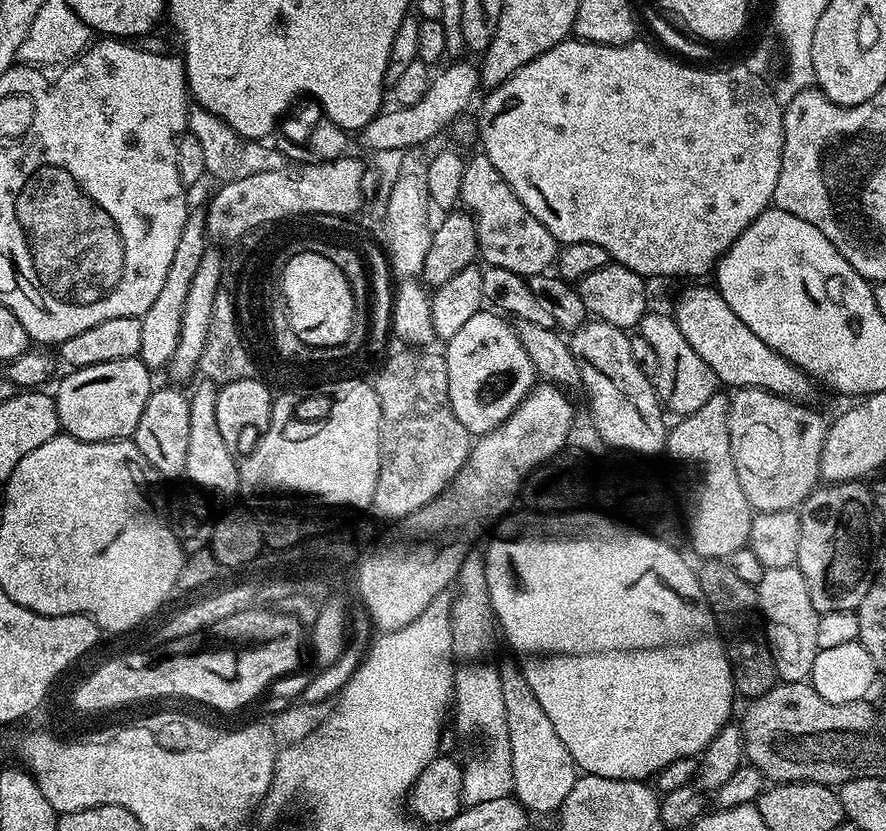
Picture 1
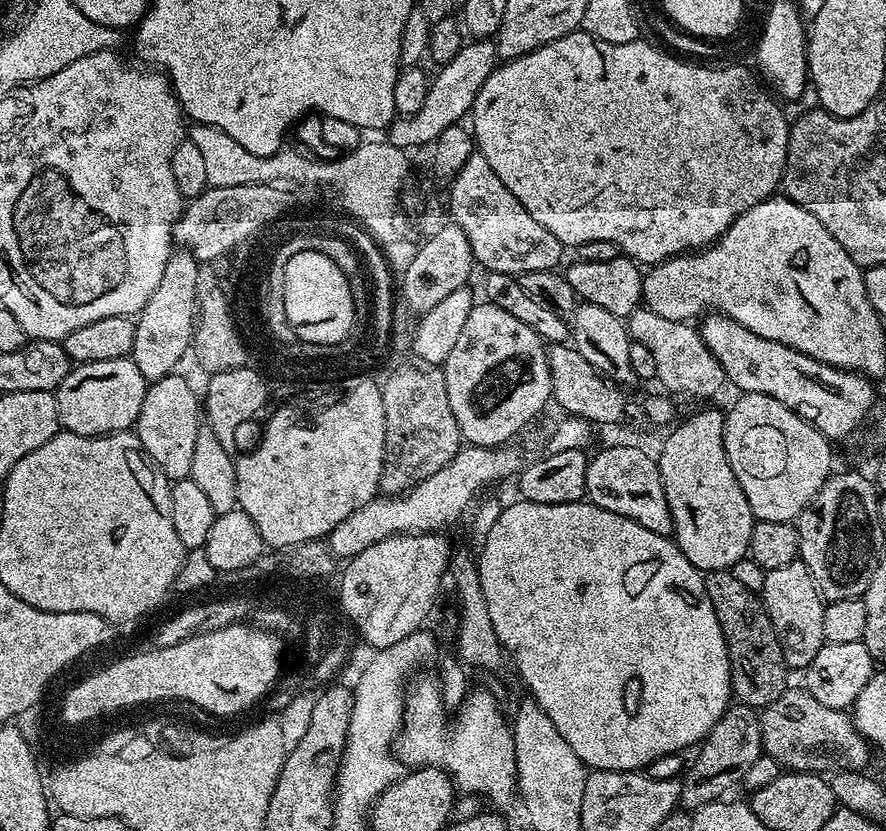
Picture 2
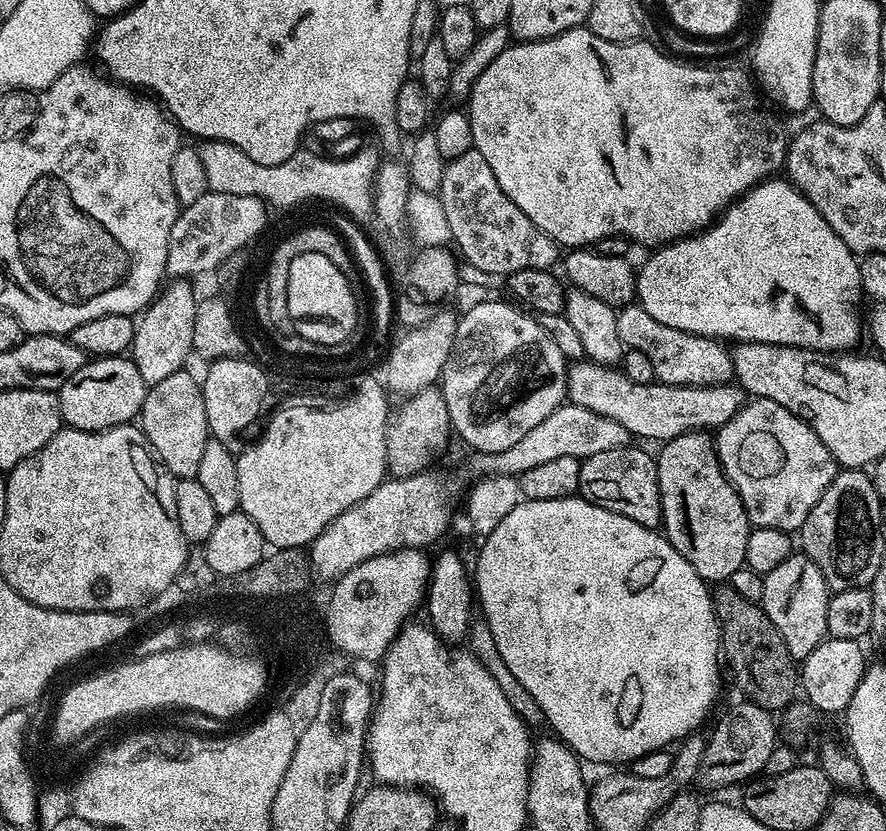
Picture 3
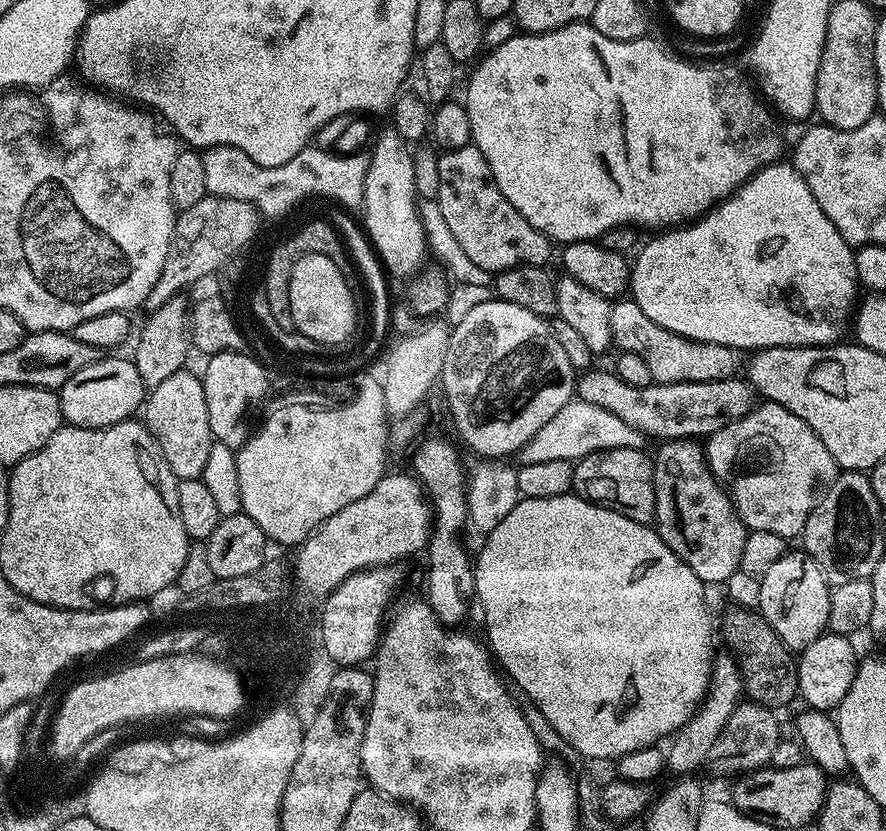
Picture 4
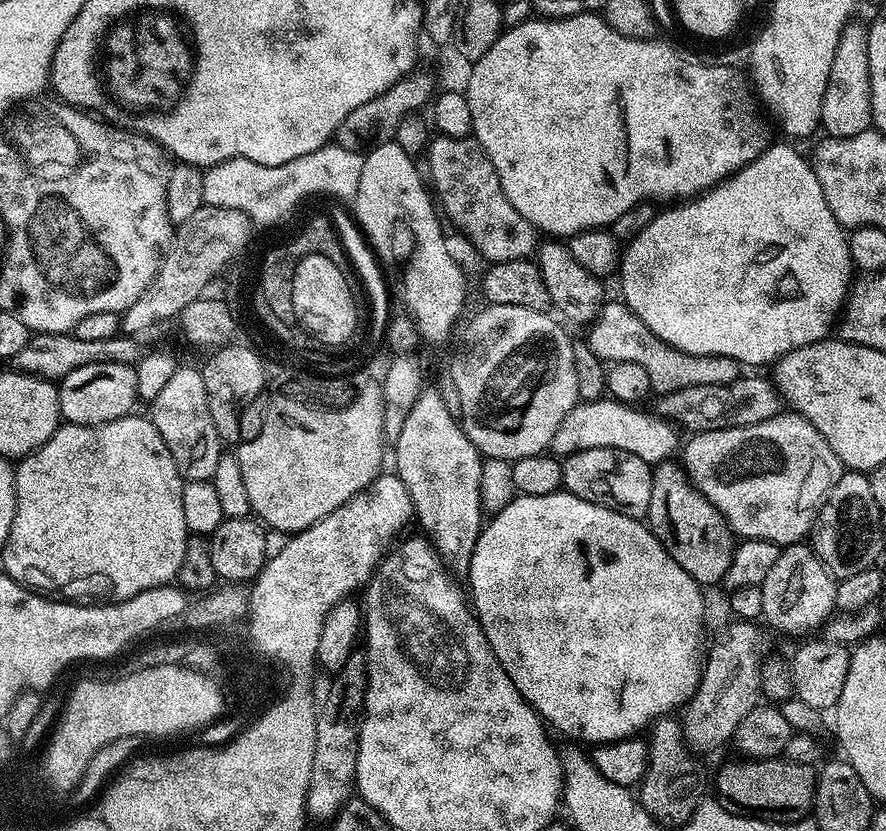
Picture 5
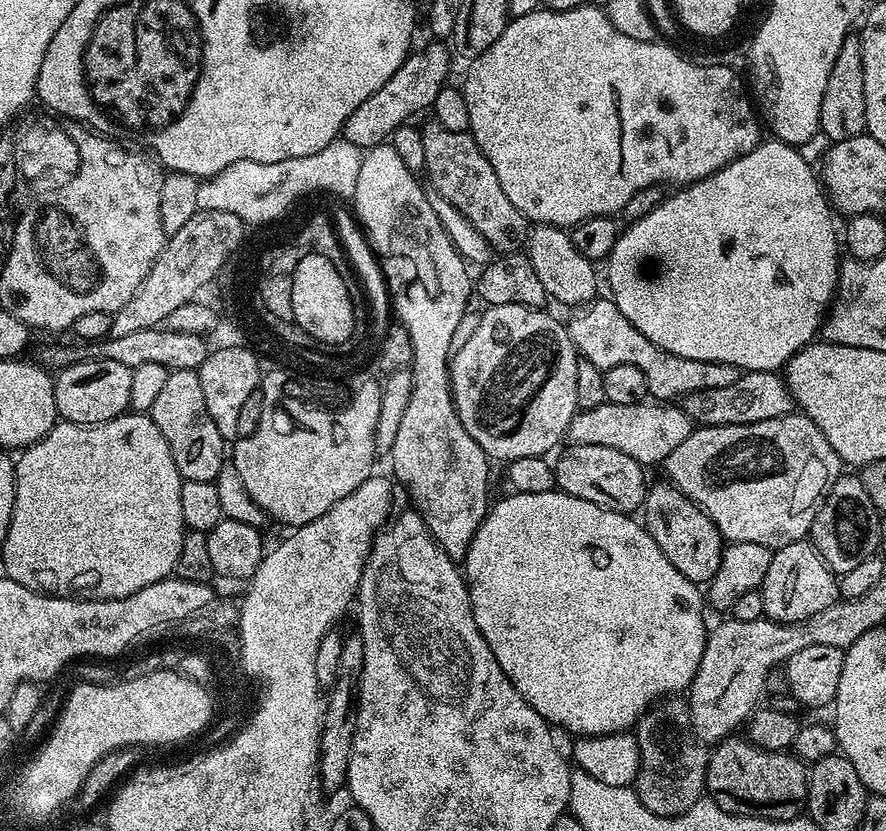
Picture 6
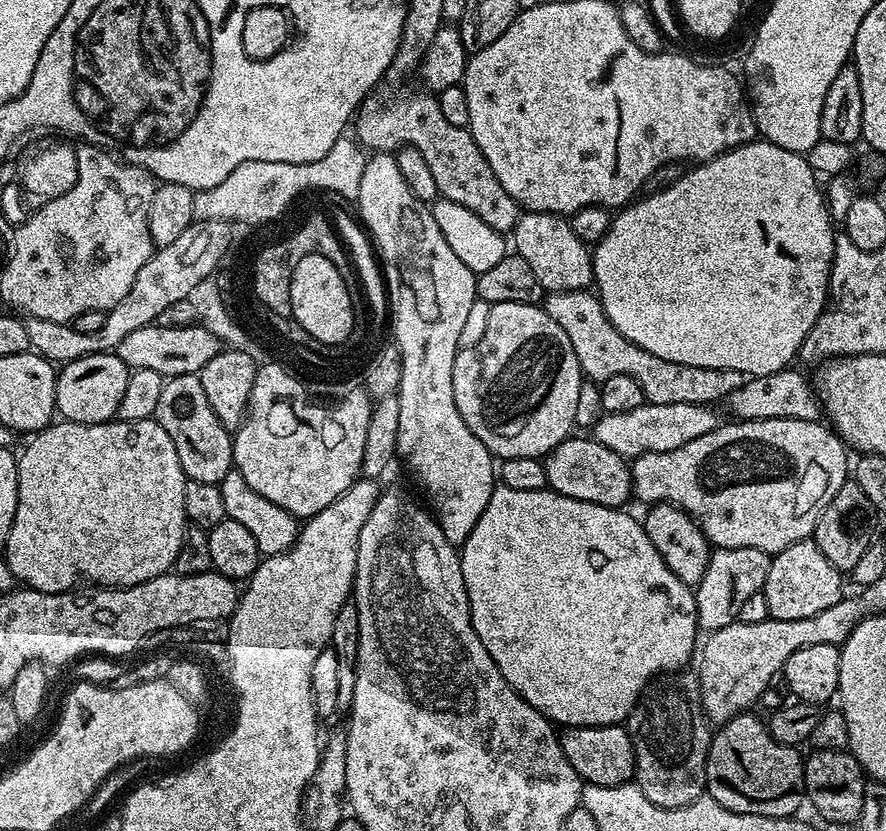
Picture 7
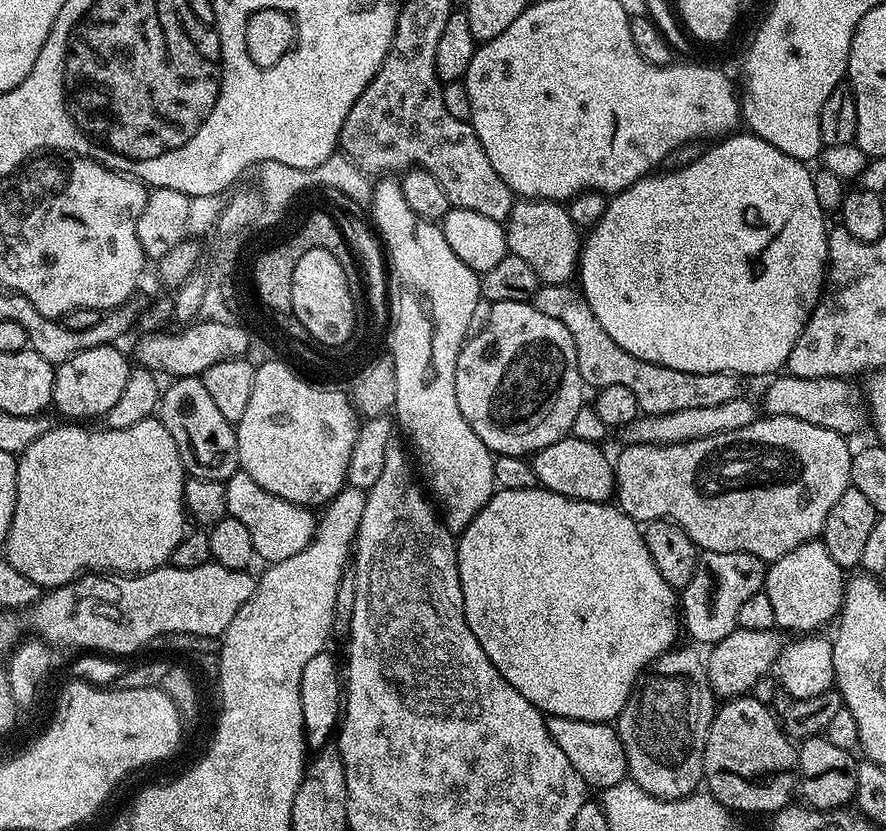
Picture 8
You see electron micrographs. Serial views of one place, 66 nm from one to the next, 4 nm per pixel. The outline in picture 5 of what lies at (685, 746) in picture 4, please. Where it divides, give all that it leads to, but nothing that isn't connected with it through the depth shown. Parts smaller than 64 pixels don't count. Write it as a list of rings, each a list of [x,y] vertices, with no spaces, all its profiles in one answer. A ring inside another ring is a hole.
[[[732,622],[717,634],[712,649],[710,644],[703,657],[696,693],[682,712],[684,739],[693,753],[720,748],[727,740],[729,743],[736,735],[738,722],[758,707],[762,660],[756,657],[756,632],[752,628],[748,622]]]

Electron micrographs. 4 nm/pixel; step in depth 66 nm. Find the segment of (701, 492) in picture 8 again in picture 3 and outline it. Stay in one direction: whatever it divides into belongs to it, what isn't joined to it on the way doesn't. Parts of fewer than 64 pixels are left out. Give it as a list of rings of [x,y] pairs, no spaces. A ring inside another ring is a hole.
[[[752,398],[722,425],[714,436],[716,457],[736,487],[748,512],[749,525],[795,533],[806,514],[822,498],[836,477],[835,458],[822,446],[822,438],[802,418],[790,414],[778,402]]]

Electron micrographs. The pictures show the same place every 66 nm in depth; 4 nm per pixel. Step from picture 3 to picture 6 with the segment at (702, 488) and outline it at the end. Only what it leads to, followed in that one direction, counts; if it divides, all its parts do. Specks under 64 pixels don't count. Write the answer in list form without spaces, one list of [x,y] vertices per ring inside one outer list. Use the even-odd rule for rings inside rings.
[[[653,483],[644,496],[643,526],[650,538],[658,542],[658,550],[662,550],[666,558],[670,558],[674,570],[678,570],[698,586],[707,586],[711,584],[714,574],[718,574],[726,541],[703,508],[699,508],[689,496],[679,492],[675,484],[663,483]]]

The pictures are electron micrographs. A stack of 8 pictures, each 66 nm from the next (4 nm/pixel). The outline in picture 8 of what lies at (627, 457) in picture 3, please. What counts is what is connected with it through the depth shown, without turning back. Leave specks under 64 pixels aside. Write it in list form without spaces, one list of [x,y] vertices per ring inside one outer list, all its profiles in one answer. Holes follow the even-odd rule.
[[[571,434],[563,436],[558,442],[550,442],[550,446],[540,448],[530,456],[537,485],[547,492],[569,496],[571,500],[599,504],[611,501],[616,490],[616,474],[613,461],[604,450],[599,444],[582,442],[582,438]]]

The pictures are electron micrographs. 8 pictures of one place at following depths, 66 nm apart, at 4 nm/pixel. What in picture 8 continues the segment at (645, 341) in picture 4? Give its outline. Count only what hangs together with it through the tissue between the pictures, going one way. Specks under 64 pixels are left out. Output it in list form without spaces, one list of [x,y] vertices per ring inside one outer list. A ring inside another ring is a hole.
[[[571,283],[566,284],[545,284],[537,290],[530,303],[537,308],[542,314],[546,314],[546,318],[558,318],[562,322],[562,326],[566,326],[566,330],[570,330],[570,338],[574,338],[574,350],[576,352],[576,361],[578,362],[578,374],[584,379],[585,385],[589,389],[599,390],[606,386],[626,386],[626,390],[631,390],[634,394],[634,398],[638,402],[641,413],[646,416],[657,416],[658,414],[670,414],[674,410],[698,410],[702,406],[722,406],[722,402],[730,402],[731,400],[737,400],[742,395],[741,377],[737,376],[734,372],[715,372],[714,374],[690,374],[689,372],[683,372],[682,370],[670,370],[666,366],[661,364],[655,364],[654,362],[646,362],[645,360],[639,360],[634,358],[634,354],[626,354],[626,350],[622,350],[622,346],[618,346],[614,342],[614,338],[610,338],[610,334],[606,334],[606,330],[602,330],[602,326],[598,322],[598,318],[594,318],[594,310],[590,310],[590,306],[586,302],[583,292],[579,287],[573,286]]]

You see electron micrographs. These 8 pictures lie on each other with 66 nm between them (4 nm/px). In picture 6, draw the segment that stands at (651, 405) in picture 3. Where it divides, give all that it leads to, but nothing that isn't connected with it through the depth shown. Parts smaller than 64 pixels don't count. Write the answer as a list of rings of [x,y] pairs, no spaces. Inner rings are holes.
[[[744,372],[730,386],[691,392],[690,395],[683,397],[682,407],[692,419],[693,425],[713,428],[766,422],[770,418],[789,415],[793,411],[794,401],[788,392],[783,375],[776,372]]]

